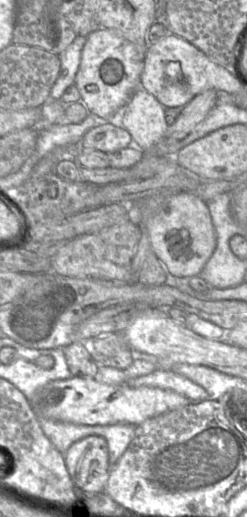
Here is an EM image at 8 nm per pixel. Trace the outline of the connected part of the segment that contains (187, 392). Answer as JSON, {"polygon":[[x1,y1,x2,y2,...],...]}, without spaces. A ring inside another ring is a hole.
{"polygon":[[157,368,154,372,128,380,124,385,129,387,155,387,174,391,191,402,202,402,207,399,207,391,183,375,167,368]]}

